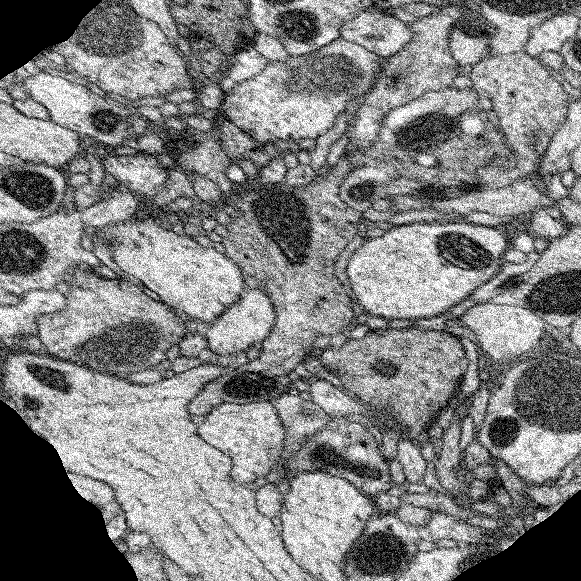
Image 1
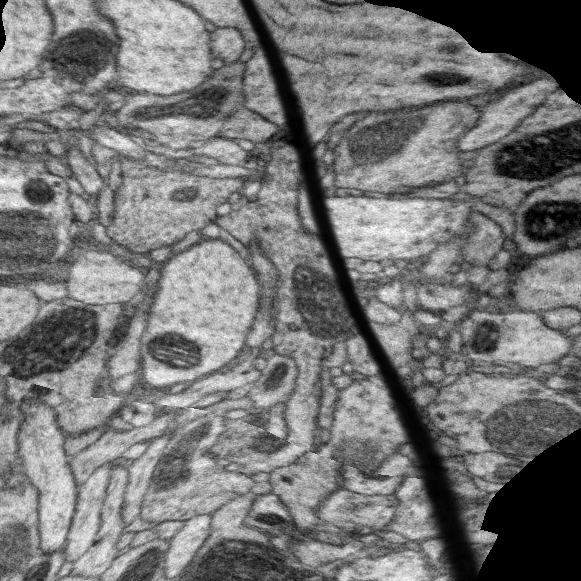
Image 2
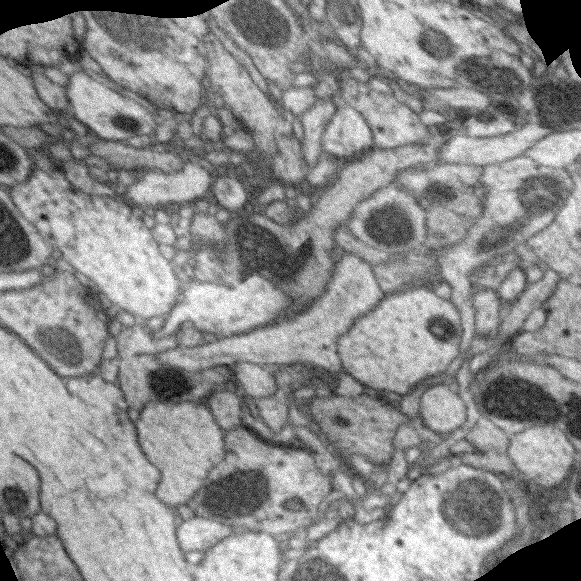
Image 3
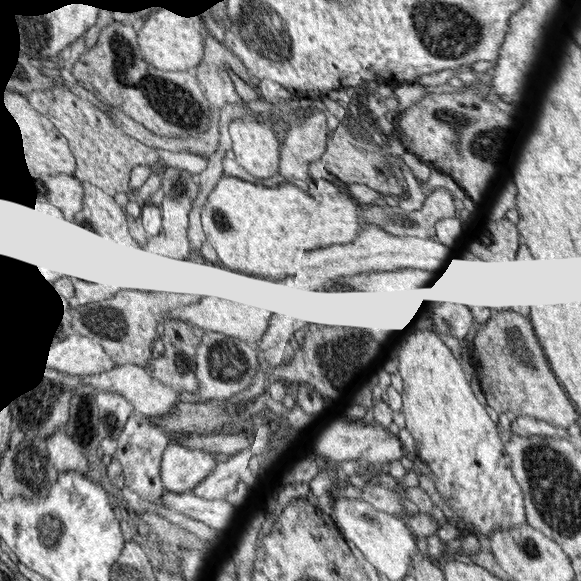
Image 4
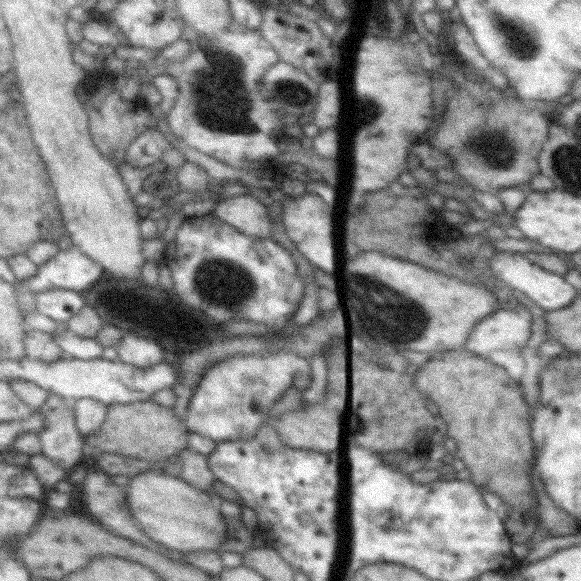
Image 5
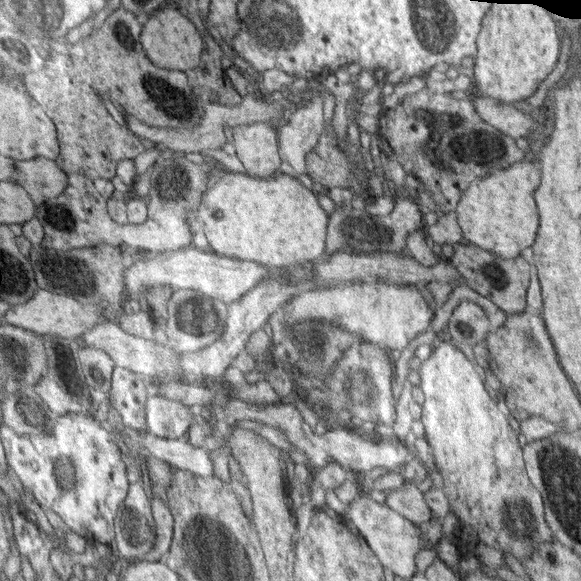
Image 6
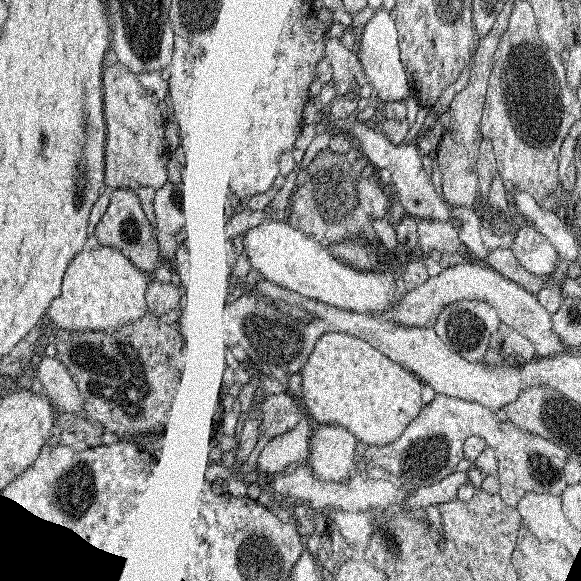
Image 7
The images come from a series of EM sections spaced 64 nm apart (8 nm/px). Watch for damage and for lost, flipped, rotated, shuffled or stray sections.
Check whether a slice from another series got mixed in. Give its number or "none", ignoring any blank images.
5

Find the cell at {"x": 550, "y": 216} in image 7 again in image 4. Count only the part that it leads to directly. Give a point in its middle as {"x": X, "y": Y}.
{"x": 218, "y": 513}

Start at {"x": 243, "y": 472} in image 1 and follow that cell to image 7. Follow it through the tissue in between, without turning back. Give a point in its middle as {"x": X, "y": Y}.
{"x": 100, "y": 289}

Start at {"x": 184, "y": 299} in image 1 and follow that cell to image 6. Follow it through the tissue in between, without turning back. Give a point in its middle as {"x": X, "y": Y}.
{"x": 486, "y": 482}

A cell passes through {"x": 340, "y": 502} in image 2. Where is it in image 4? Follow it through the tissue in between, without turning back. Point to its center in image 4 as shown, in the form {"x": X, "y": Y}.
{"x": 143, "y": 447}

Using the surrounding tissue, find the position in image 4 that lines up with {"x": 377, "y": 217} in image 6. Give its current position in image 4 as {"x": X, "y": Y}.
{"x": 405, "y": 208}

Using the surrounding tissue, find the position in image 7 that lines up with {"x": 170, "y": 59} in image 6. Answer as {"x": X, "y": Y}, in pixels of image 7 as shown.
{"x": 368, "y": 570}

